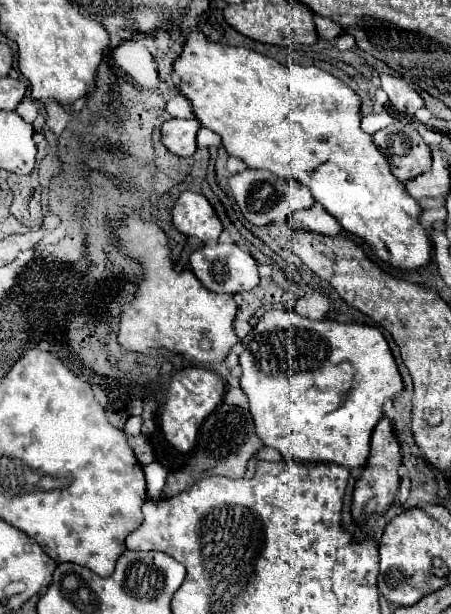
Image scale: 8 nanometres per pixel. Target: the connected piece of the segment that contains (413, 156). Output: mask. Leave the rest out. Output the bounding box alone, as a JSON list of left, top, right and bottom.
[373,121,431,181]

